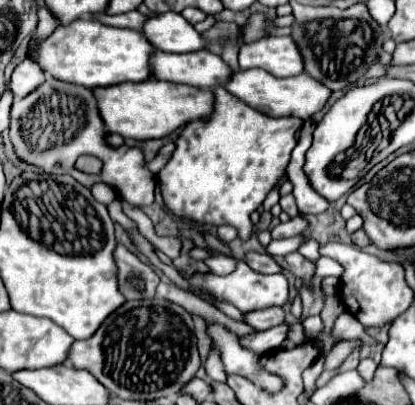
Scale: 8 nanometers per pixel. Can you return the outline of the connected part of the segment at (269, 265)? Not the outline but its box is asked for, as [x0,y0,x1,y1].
[244,251,282,273]

